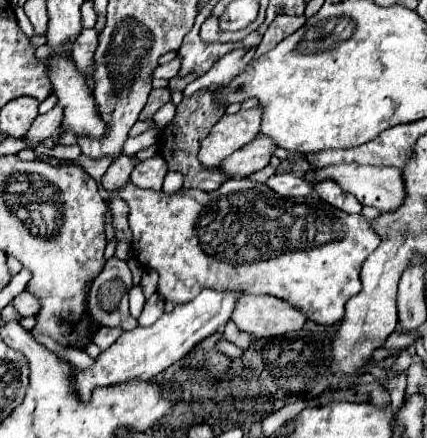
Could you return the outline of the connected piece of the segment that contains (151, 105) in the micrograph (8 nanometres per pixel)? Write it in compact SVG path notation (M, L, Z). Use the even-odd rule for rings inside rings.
M152 89L152 91L150 91L150 97L148 97L148 103L146 103L146 107L142 109L142 113L140 113L140 119L152 119L154 113L156 113L164 103L168 103L168 101L170 101L170 91L168 91L168 89Z

